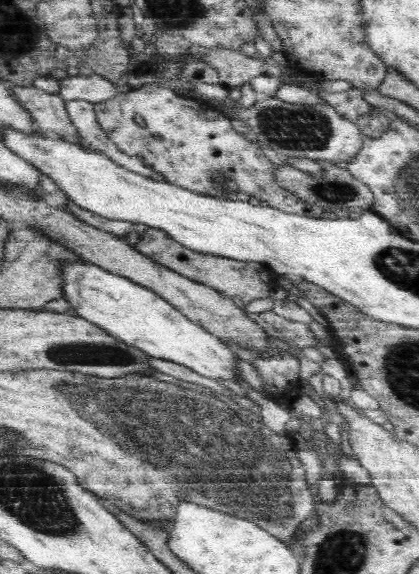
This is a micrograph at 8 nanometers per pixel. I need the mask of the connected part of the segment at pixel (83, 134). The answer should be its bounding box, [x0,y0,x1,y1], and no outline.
[66,100,164,181]

